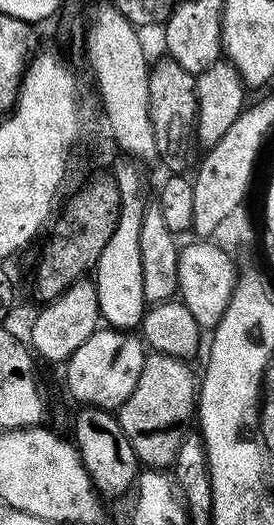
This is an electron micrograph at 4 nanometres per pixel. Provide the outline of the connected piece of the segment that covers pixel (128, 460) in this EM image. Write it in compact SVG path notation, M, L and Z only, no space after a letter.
M83 406L78 409L80 412L75 416L75 436L73 443L79 449L79 457L85 466L85 470L90 474L96 489L100 493L106 492L127 492L134 489L141 471L138 454L133 450L129 438L125 438L125 430L121 430L121 422L114 411L105 408L92 408Z

